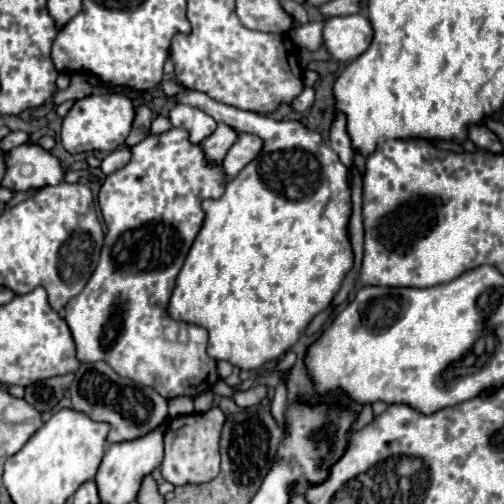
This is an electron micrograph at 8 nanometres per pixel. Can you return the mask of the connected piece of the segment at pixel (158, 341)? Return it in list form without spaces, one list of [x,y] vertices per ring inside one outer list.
[[[170,129],[160,137],[148,135],[132,147],[130,163],[106,177],[98,193],[100,211],[108,227],[100,261],[82,293],[66,303],[66,323],[72,331],[78,359],[82,363],[106,361],[120,377],[154,387],[166,399],[178,395],[196,397],[198,393],[212,389],[218,381],[218,373],[216,361],[206,353],[208,331],[198,325],[174,321],[168,315],[168,301],[184,259],[204,223],[200,203],[204,199],[222,197],[222,183],[222,167],[208,165],[204,153],[200,153],[200,145],[192,145],[184,129]]]

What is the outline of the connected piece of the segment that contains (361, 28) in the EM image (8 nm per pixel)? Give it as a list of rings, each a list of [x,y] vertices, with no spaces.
[[[346,15],[330,17],[324,23],[324,45],[336,61],[352,61],[372,41],[372,27],[366,15]]]

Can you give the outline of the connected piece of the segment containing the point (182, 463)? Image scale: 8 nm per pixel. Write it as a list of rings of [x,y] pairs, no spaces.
[[[214,407],[206,413],[192,413],[176,417],[168,423],[166,435],[164,435],[164,459],[160,465],[162,477],[174,485],[196,485],[212,481],[220,473],[220,429],[224,425],[224,413]]]

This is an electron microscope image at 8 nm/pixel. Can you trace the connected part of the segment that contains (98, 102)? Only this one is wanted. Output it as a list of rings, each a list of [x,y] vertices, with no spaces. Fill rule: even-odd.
[[[116,93],[104,95],[90,95],[78,99],[74,107],[68,111],[62,123],[62,143],[70,153],[84,153],[84,151],[114,151],[116,147],[124,145],[130,127],[134,121],[134,105],[128,97],[120,97]]]

